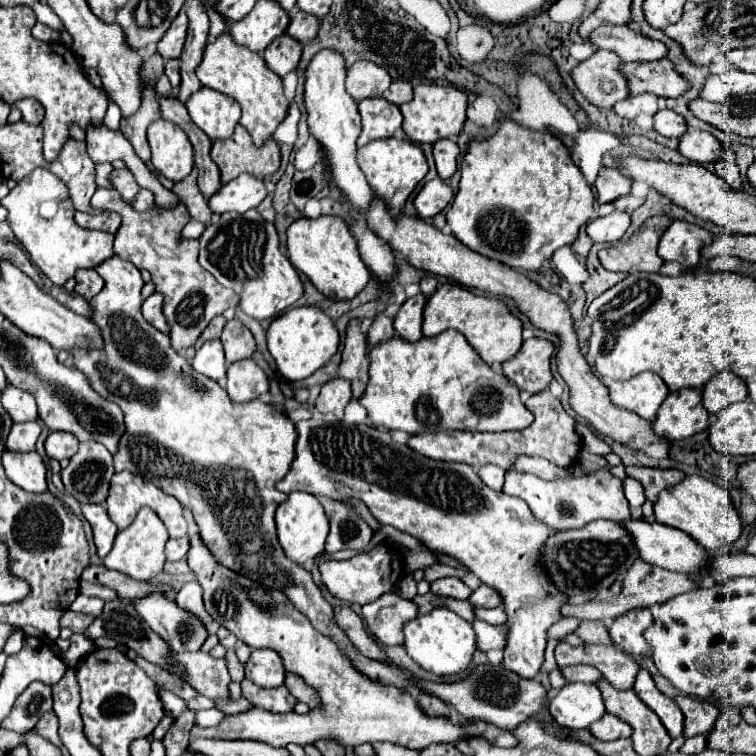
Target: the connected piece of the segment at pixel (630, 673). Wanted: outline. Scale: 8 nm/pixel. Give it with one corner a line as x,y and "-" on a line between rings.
559,642
555,648
555,658
559,666
571,666
571,664
595,666
603,674
603,678
617,690
633,688
637,672
641,670
629,654
625,654
613,644
571,646
567,642

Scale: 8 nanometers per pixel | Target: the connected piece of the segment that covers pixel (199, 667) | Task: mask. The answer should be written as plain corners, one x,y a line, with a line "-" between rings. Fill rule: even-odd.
181,652
177,654
177,662
181,662
187,670
187,682
203,696
217,700
231,700
229,694
229,672
225,666
225,658
213,658
211,654
199,652

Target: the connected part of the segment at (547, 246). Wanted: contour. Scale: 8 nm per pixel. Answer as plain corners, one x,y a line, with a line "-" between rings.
509,118
499,124
493,136
469,142
461,162
459,192
447,210
447,224
453,236
475,252
511,268
539,270
543,260
551,258
557,248
569,246
577,238
579,228
593,214
593,200
591,184
573,164
567,146
559,138
525,128

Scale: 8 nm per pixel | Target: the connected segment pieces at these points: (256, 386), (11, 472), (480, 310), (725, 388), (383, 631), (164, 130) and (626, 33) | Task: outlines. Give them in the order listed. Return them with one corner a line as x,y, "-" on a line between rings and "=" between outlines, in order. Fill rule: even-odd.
253,358
239,360
227,368
227,392
235,402
255,400
269,392
269,378
=
3,452
3,466
7,478
31,494
43,494
47,490
45,464
41,456
33,452
=
445,282
437,288
423,312
423,336
437,336
447,328
459,330
487,364
503,364
509,358
515,358
517,350
523,346
523,322
511,314
501,298
477,296
457,282
=
731,370
715,374
703,386
703,406
709,410
709,414
715,414
725,406
733,402
743,402
743,400
747,400
745,380
733,374
=
387,592
363,606
363,618
369,632
385,646
403,644
403,622
415,616
417,606
413,606
413,600
403,600
397,592
=
159,118
147,130
151,164
165,178
179,182
193,170
193,146
185,132
173,122
=
599,26
593,30
589,40
597,48
619,54
619,58
625,62
661,60
669,52
661,40
653,40
641,32
635,34
635,30
629,26

